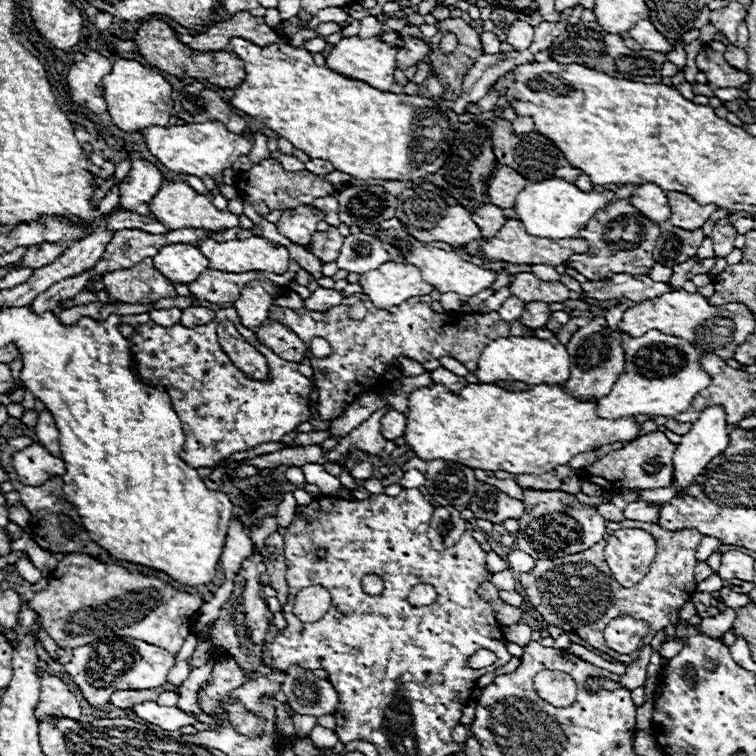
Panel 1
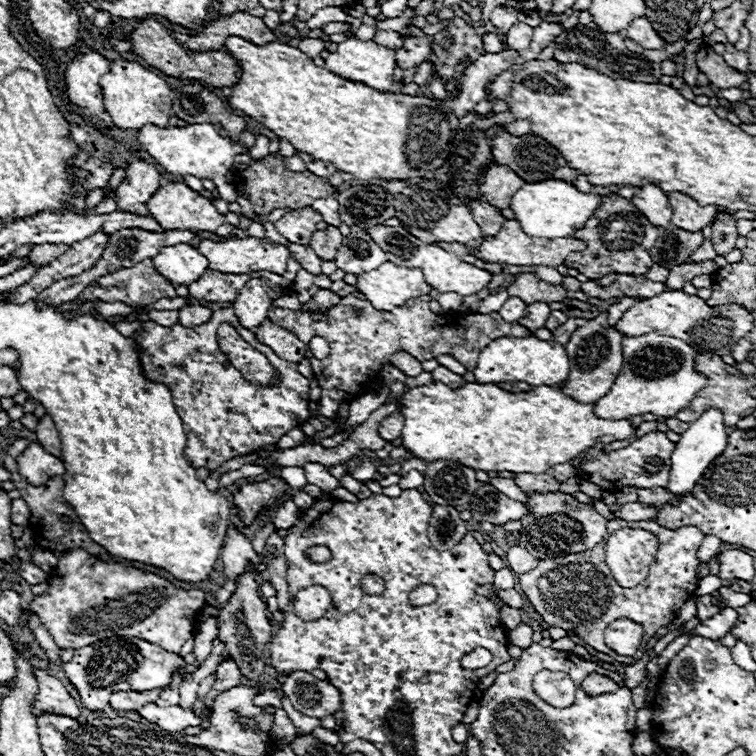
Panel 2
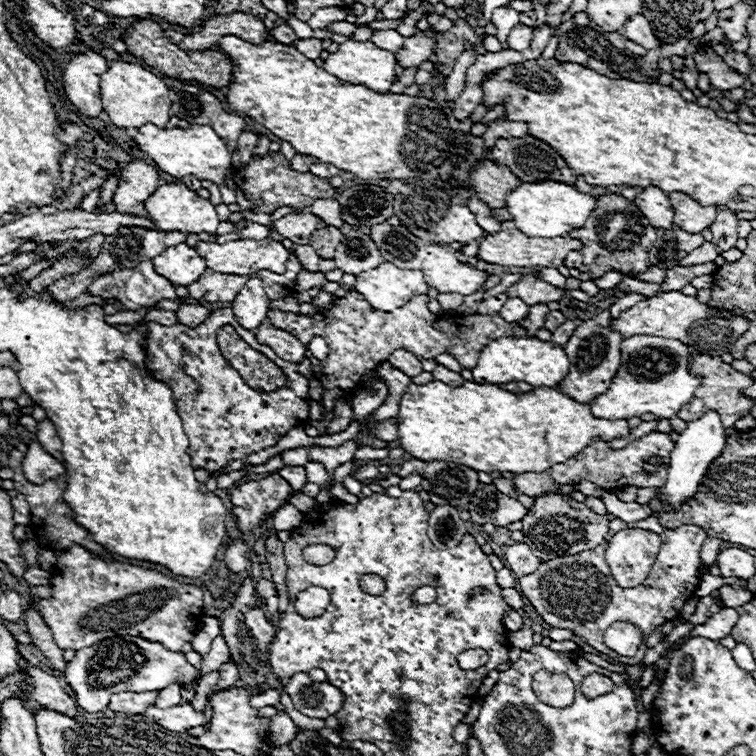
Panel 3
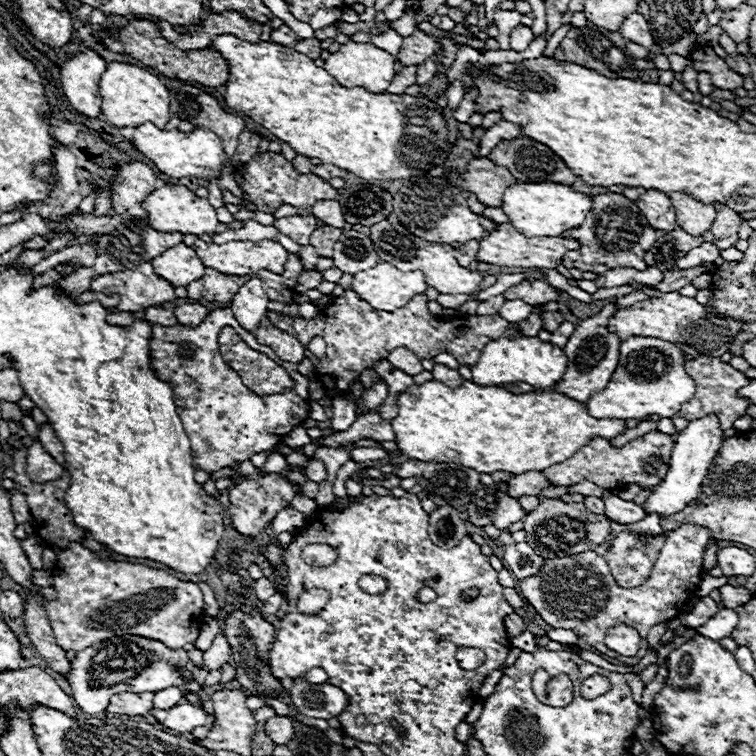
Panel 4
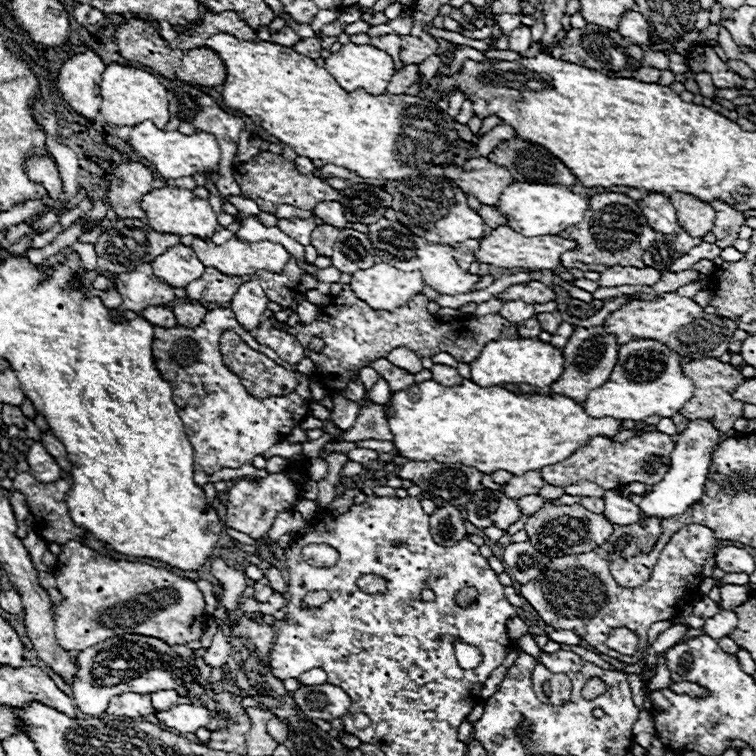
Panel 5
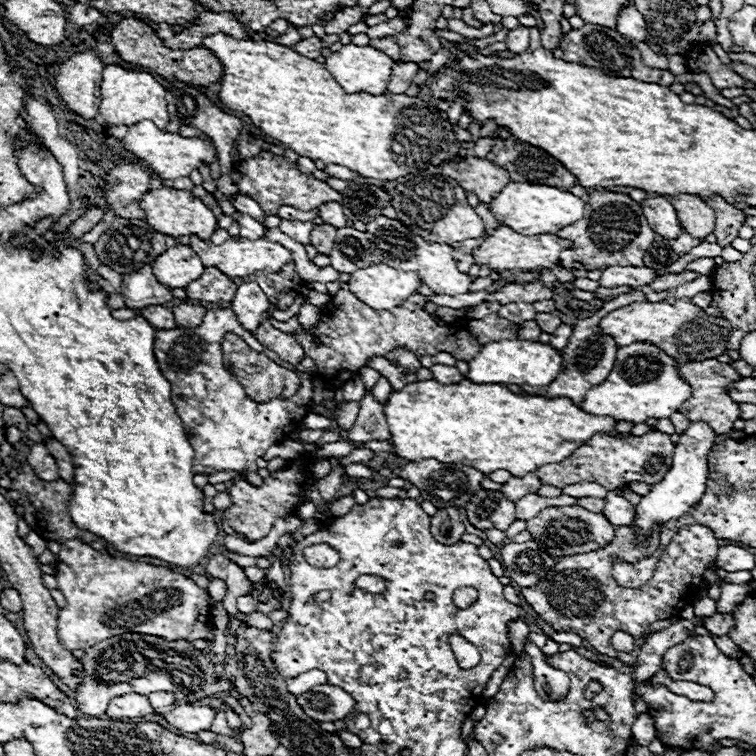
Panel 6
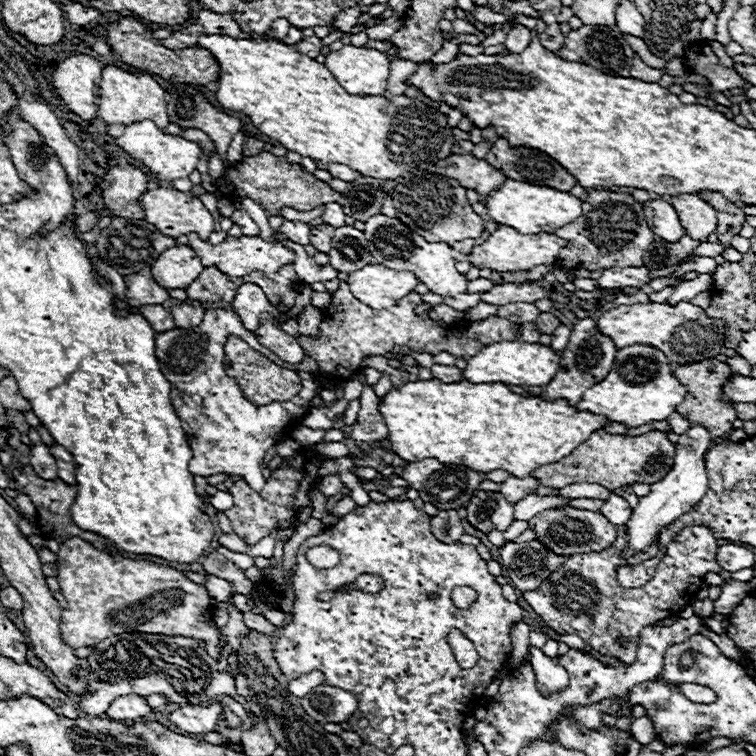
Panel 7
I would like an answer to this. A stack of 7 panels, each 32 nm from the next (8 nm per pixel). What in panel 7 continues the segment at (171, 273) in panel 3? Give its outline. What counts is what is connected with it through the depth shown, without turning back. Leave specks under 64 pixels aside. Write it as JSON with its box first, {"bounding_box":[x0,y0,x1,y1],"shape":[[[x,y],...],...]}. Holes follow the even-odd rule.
{"bounding_box":[152,246,204,290],"shape":[[[174,246],[164,250],[152,264],[152,278],[166,290],[188,288],[204,270],[190,246]]]}

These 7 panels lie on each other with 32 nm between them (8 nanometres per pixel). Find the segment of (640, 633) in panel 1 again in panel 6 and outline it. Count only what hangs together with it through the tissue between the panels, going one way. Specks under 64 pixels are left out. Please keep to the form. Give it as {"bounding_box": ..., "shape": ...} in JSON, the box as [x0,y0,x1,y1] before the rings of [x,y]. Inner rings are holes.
{"bounding_box":[612,632,634,650],"shape":[[[616,632],[612,636],[612,646],[618,650],[632,650],[634,648],[634,638],[624,634],[624,632]]]}

